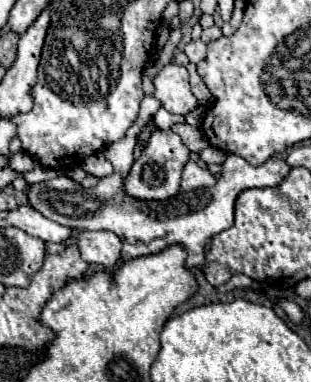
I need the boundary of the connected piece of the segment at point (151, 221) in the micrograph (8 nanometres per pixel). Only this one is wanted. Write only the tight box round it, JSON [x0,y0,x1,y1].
[28,95,290,269]

